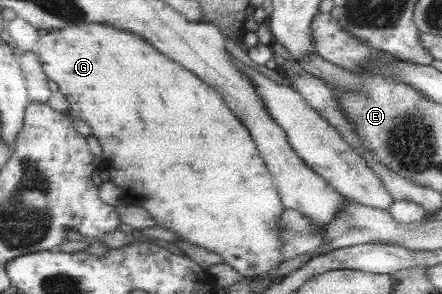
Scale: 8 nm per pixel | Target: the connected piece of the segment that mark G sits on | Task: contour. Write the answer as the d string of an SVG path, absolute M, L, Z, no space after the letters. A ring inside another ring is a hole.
M82 23L63 27L59 30L53 30L39 36L35 42L35 49L39 65L47 80L51 80L57 85L57 91L67 100L67 113L70 117L83 121L90 130L90 135L94 136L101 147L101 161L107 165L107 171L104 173L104 179L119 187L126 195L137 196L137 205L142 207L153 220L153 226L161 229L167 229L174 233L181 241L187 241L195 247L201 247L205 251L217 253L223 259L225 265L229 265L233 271L246 278L253 278L254 275L268 273L274 267L277 267L283 260L281 246L278 238L279 216L286 207L280 202L279 196L272 184L271 174L263 164L257 154L257 149L253 139L247 132L247 129L237 120L233 113L225 106L221 96L215 92L209 85L201 82L190 71L179 67L164 55L161 55L156 49L153 49L144 39L138 35L133 35L128 31L121 31L115 27L107 27L100 23Z

